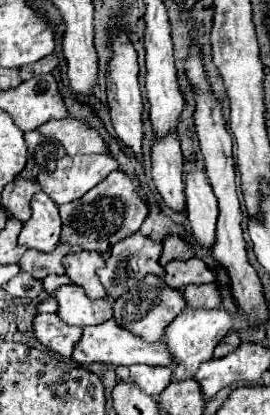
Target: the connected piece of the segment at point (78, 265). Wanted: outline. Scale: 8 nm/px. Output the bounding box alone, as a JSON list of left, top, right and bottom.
[62,251,106,299]

